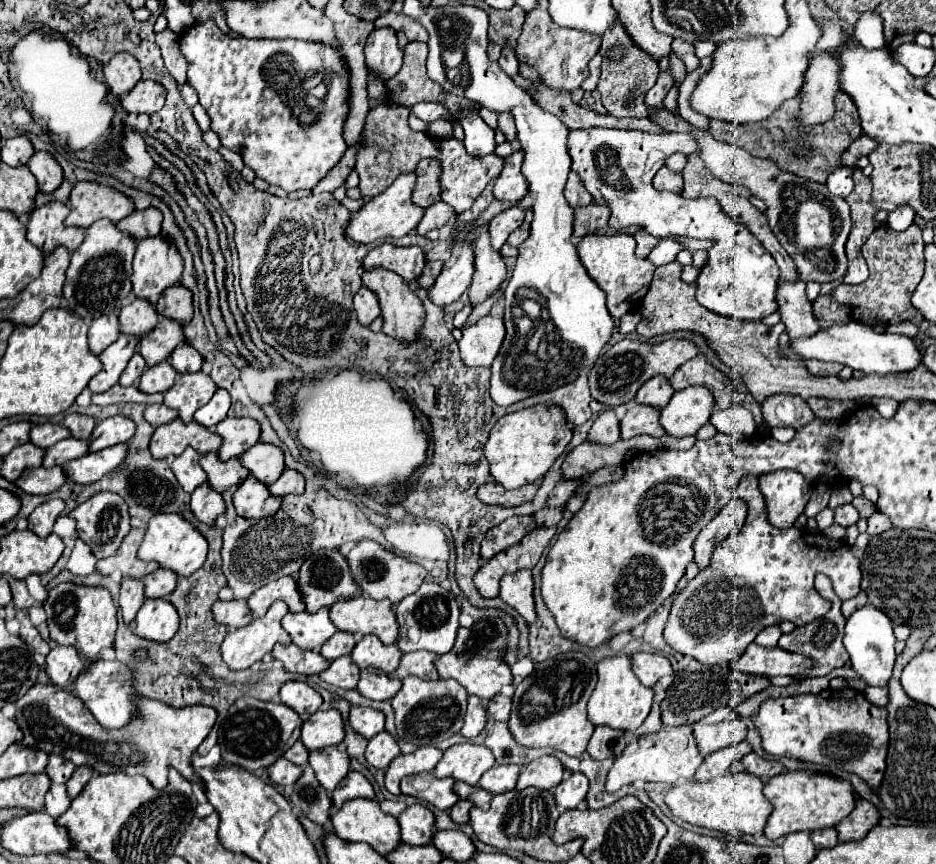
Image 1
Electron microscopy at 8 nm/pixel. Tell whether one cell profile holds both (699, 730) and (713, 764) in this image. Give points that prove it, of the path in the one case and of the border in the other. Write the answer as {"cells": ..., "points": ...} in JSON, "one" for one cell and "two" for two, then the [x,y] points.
{"cells":"two","points":[[705,756],[711,755],[714,751],[719,751],[728,745],[735,745],[746,740]]}

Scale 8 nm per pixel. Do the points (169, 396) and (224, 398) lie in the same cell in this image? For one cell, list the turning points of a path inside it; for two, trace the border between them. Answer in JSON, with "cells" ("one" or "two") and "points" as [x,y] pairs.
{"cells":"two","points":[[193,420],[194,413],[200,407],[206,405],[219,388]]}

